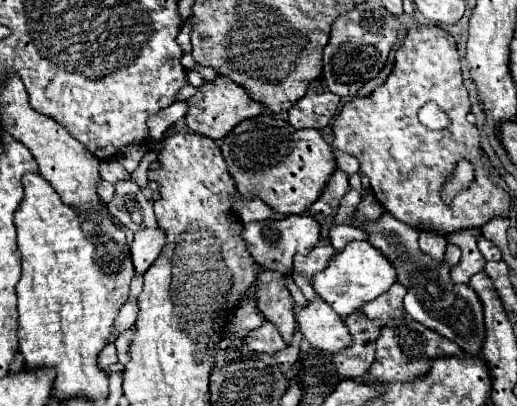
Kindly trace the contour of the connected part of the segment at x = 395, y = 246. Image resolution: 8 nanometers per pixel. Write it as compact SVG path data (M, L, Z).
M384 213L374 225L366 227L370 233L370 243L378 247L394 265L398 273L398 281L408 285L408 293L404 297L404 309L418 323L438 331L442 337L456 341L466 353L478 355L484 341L484 315L482 303L470 285L456 285L450 281L450 267L460 259L460 247L452 243L446 249L446 259L436 263L428 255L418 249L418 231L414 227L406 227L406 223L398 223L392 215Z

